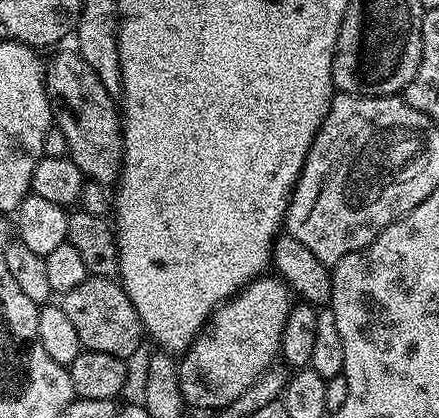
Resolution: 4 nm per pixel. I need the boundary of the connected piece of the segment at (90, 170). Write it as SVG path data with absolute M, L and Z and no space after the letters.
M79 52L60 53L51 62L47 62L44 71L44 85L48 88L48 95L53 102L58 103L59 108L54 113L54 125L64 136L64 145L67 156L72 158L74 164L84 173L85 178L96 181L105 187L112 187L117 184L120 176L120 162L124 160L124 135L122 132L122 113L118 108L117 98L94 75L94 71L89 67Z

